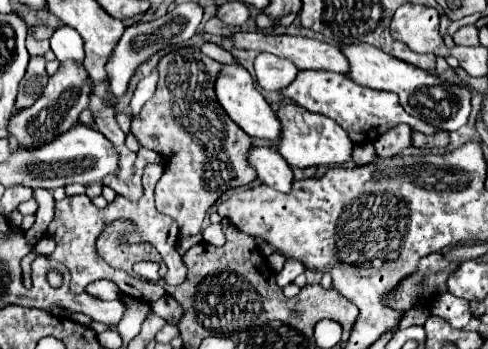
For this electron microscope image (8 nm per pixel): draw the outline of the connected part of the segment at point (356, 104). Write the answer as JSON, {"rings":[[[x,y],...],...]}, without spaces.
{"rings":[[[300,70],[300,76],[288,84],[282,92],[284,98],[294,100],[296,104],[304,106],[310,112],[324,114],[332,120],[336,120],[350,136],[354,144],[364,144],[364,142],[374,142],[380,134],[386,130],[398,126],[398,124],[408,124],[414,130],[422,134],[434,134],[436,128],[424,124],[424,120],[416,120],[410,116],[398,102],[398,96],[394,92],[380,92],[372,88],[364,88],[360,84],[354,84],[348,76],[340,76],[336,72],[312,72],[312,70]]]}

